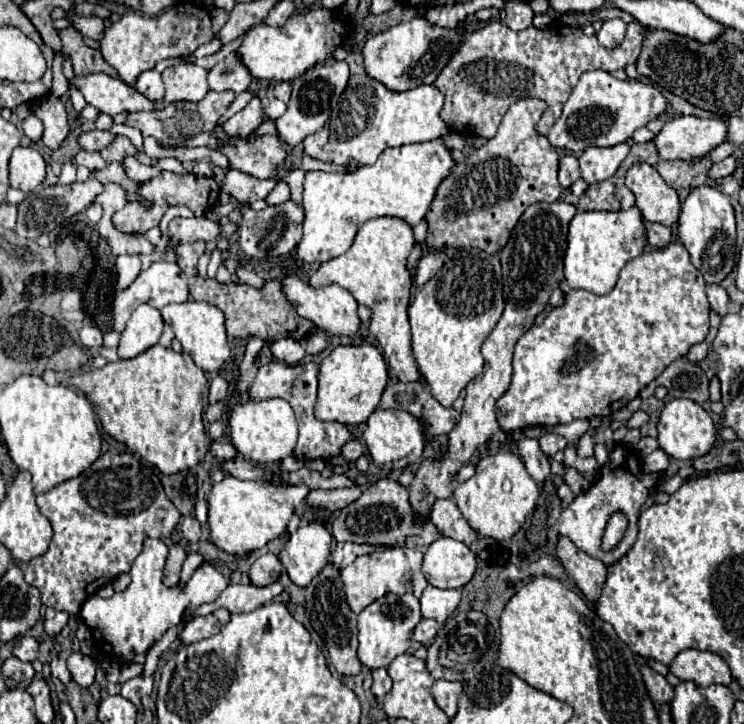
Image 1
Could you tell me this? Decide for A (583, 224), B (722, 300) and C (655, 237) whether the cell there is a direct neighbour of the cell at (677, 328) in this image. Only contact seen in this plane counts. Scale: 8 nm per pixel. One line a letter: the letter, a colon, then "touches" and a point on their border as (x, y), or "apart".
A: touches (615, 282)
B: touches (707, 297)
C: touches (661, 247)

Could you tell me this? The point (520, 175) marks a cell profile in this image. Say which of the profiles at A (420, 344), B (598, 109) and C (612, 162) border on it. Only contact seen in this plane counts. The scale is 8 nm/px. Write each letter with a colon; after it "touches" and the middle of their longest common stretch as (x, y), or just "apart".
A: touches (475, 247)
B: touches (552, 145)
C: apart

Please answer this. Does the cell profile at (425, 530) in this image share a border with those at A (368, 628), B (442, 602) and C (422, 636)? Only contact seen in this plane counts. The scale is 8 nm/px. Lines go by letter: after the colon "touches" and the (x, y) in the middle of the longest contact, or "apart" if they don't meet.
A: apart
B: apart
C: apart

